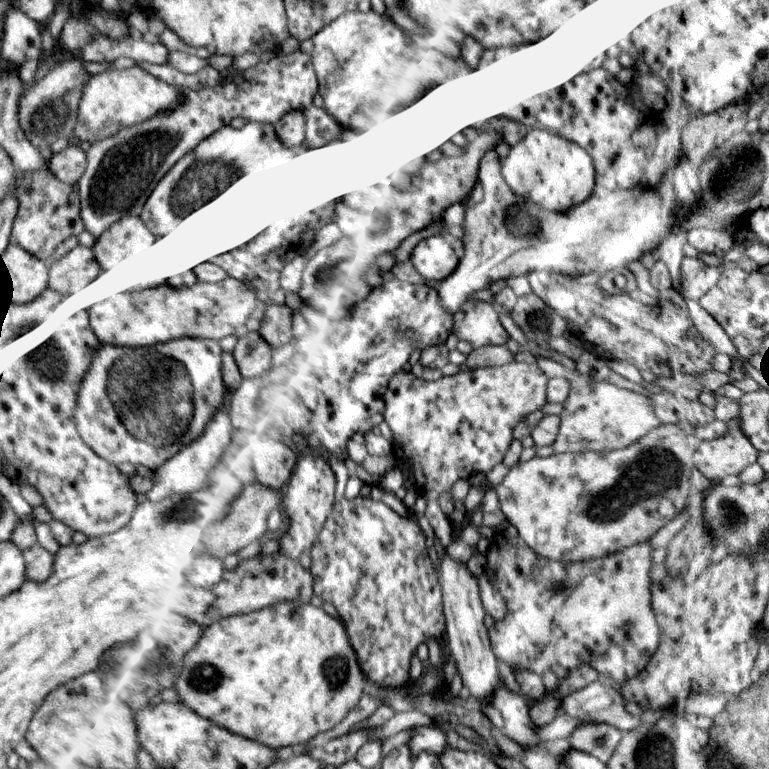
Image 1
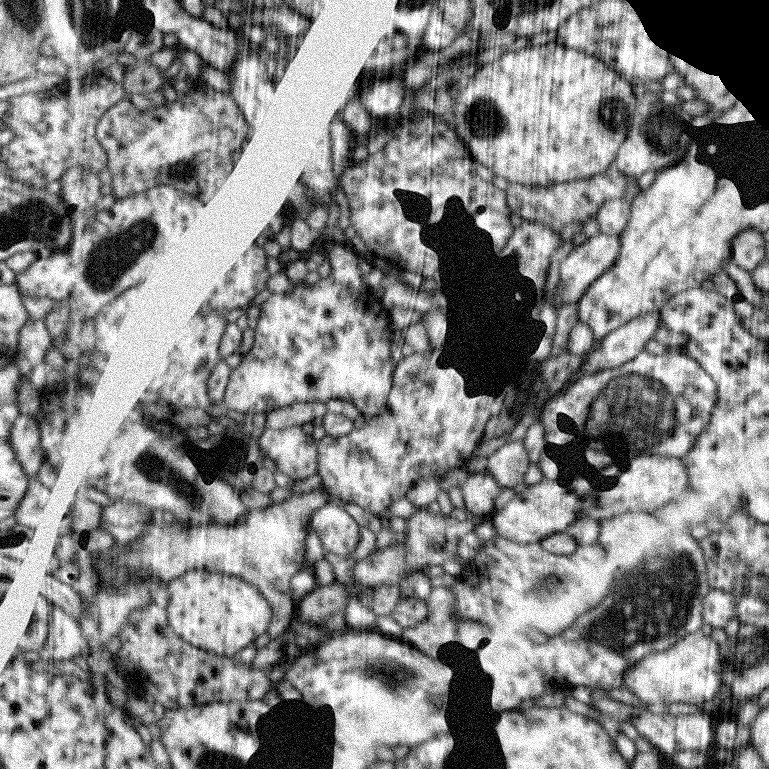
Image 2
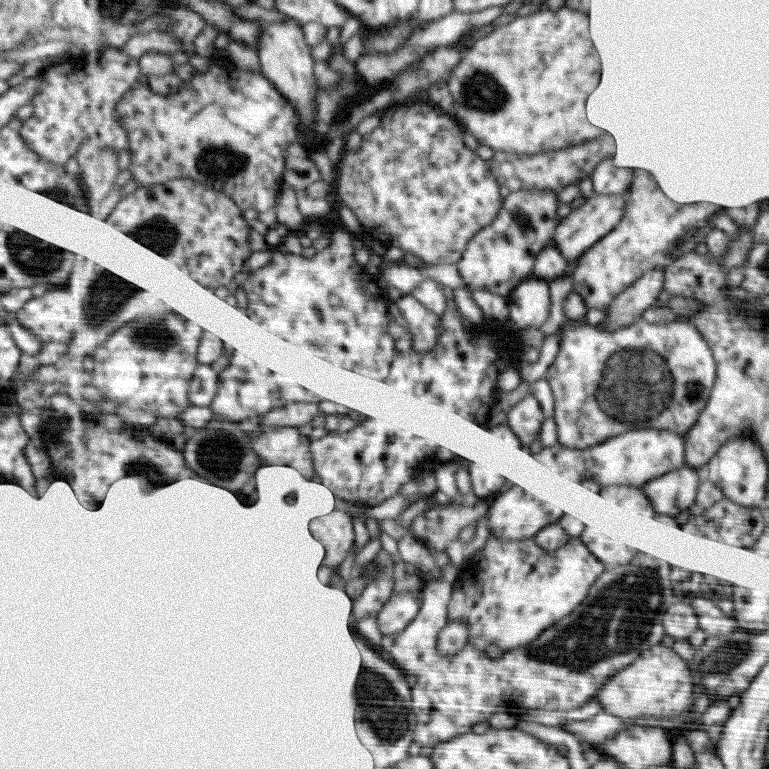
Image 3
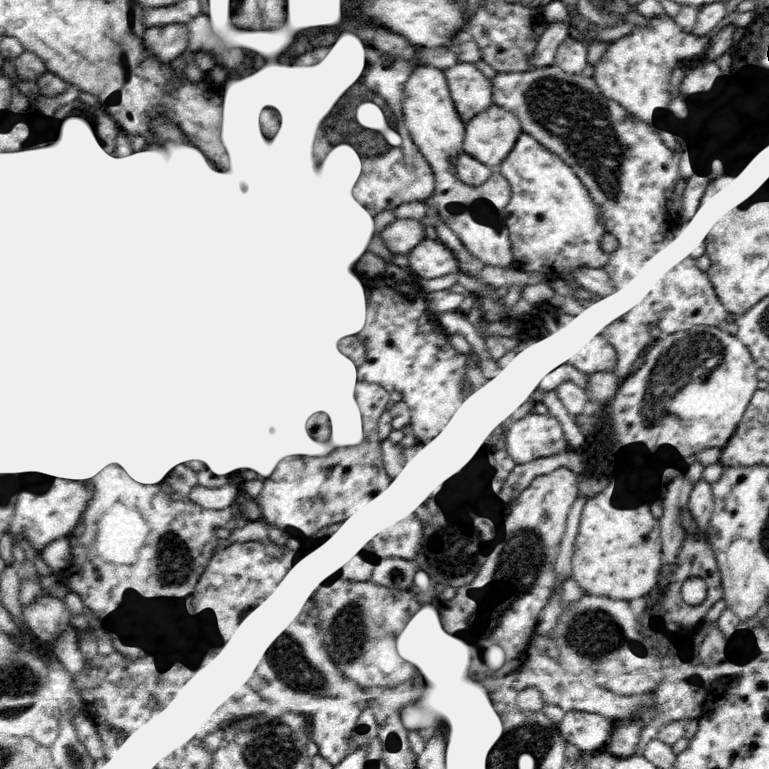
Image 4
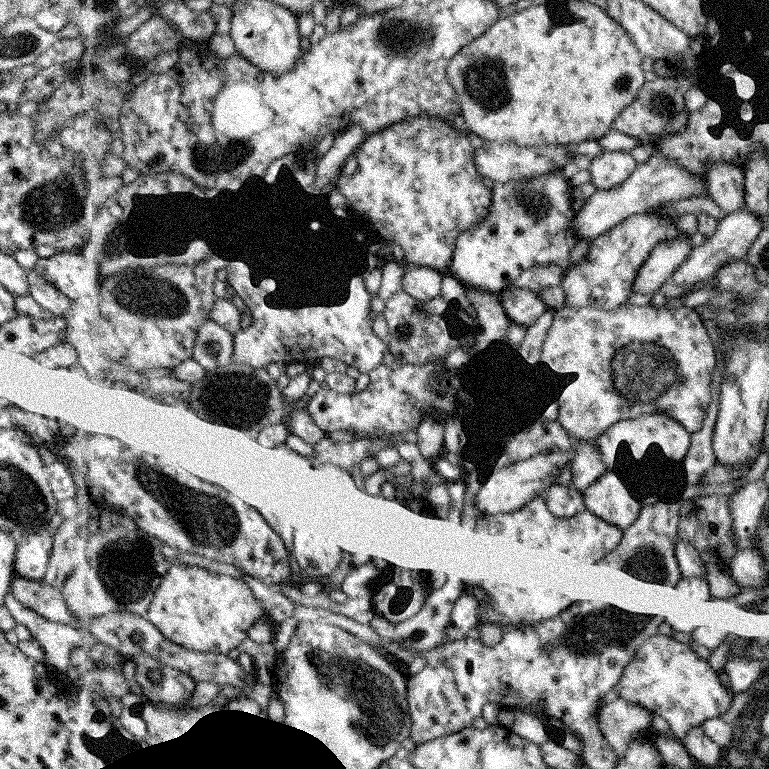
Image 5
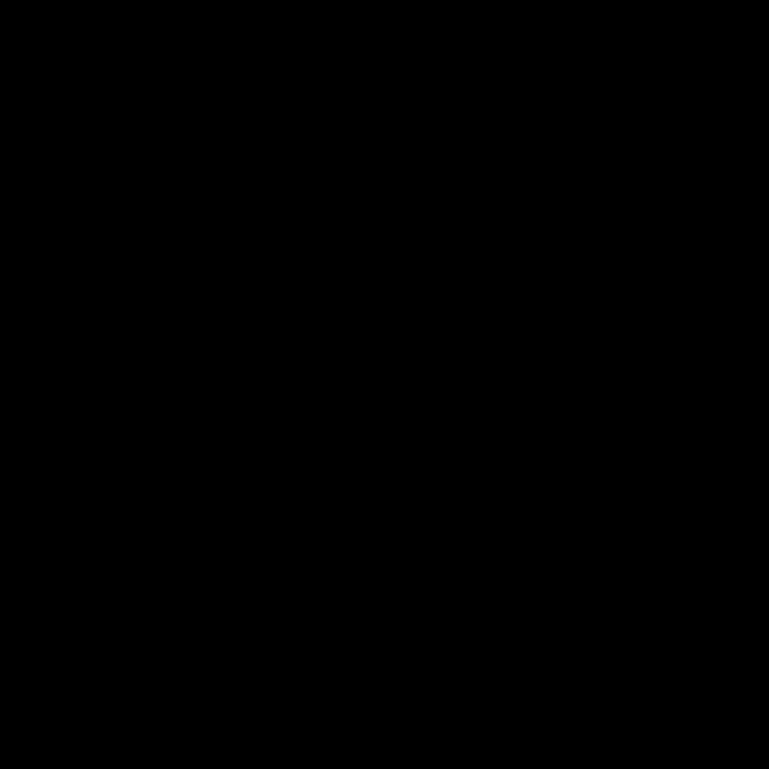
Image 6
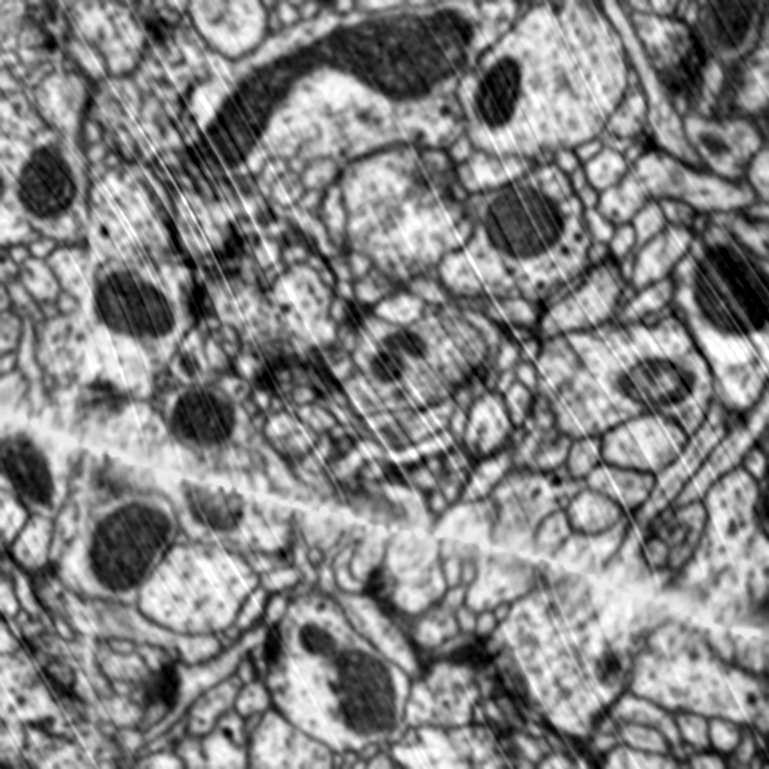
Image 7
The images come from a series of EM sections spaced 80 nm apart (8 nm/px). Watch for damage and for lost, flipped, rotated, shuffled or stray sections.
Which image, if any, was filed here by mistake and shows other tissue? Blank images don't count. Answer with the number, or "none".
none

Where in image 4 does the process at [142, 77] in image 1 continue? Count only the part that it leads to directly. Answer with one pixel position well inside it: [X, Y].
[636, 69]

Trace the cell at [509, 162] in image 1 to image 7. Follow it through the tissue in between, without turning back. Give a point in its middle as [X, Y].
[198, 590]

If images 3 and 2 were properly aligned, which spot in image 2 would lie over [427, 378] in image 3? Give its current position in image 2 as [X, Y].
[412, 412]

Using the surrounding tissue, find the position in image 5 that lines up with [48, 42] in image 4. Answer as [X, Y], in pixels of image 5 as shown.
[745, 83]

